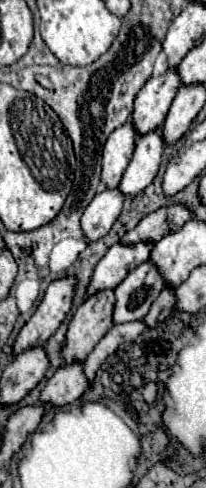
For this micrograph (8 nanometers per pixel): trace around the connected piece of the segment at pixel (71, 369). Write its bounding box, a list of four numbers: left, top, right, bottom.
[40,361,90,405]

